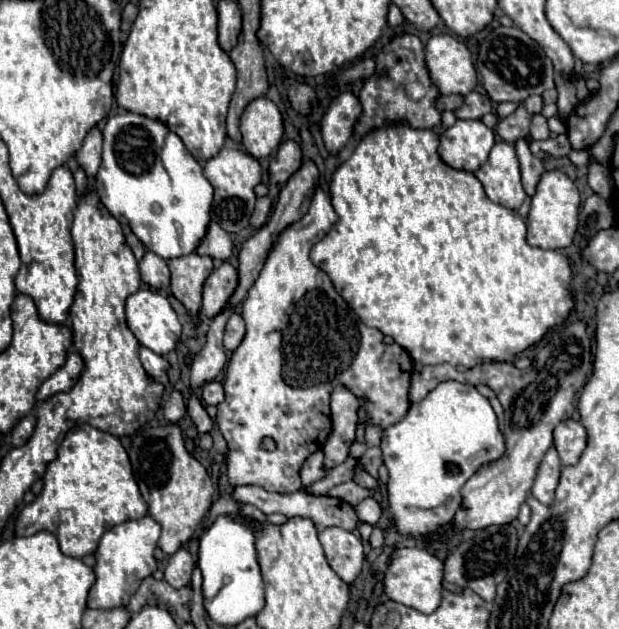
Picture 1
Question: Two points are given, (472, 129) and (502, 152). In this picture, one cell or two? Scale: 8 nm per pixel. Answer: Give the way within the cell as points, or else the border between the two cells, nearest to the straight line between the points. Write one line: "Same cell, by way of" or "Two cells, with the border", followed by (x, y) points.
Two cells, with the border (475, 173), (488, 161), (490, 152), (492, 151), (494, 144), (498, 140)

